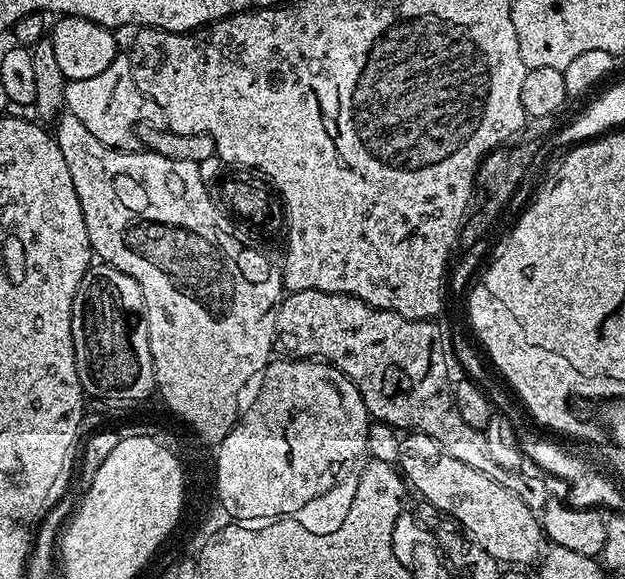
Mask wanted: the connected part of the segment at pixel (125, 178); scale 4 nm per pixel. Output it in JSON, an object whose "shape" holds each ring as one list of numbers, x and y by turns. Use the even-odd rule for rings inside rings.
{"shape":[[64,111,62,115,54,121,53,135,61,154,65,154,65,166,69,166,69,174,73,178,73,190,77,190,77,202,81,202,81,214,85,214,85,230,89,230,89,242,91,251,102,263,113,266,121,270,121,274,127,274,127,270,133,272,137,268,151,268,147,262,133,262,133,254,125,248,121,232,123,226,129,220,135,218,151,218,151,220,171,220,171,206,173,206,173,196,167,190,167,186,149,186,149,170,147,170,148,160,142,151,122,152,116,148,107,148,105,142,97,142,73,114]]}

